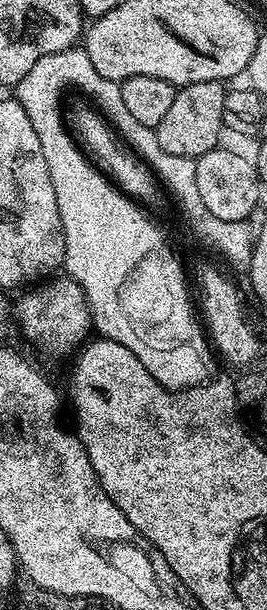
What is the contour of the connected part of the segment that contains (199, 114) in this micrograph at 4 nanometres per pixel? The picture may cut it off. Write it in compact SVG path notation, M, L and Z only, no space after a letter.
M198 82L188 86L178 87L175 91L175 99L169 108L168 114L162 118L161 124L153 128L155 134L154 145L166 156L185 156L186 158L199 158L205 152L216 149L220 145L219 133L225 130L225 107L228 95L223 94L225 89L222 82Z

